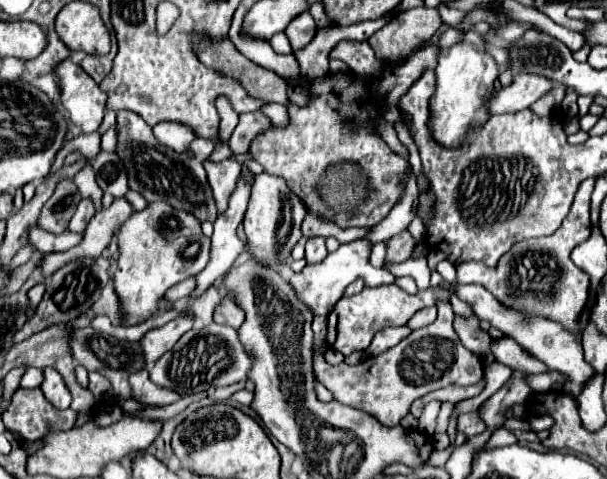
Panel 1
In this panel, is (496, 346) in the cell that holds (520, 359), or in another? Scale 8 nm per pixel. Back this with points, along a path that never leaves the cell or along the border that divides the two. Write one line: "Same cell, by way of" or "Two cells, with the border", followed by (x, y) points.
Same cell, by way of (508, 348)

